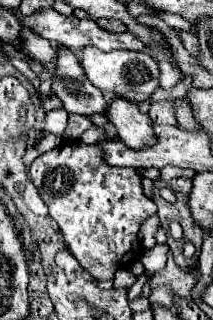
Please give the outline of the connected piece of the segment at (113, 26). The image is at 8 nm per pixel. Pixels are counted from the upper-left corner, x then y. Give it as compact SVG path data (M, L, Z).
M95 19L95 23L109 33L125 33L123 23L119 23L117 19Z

